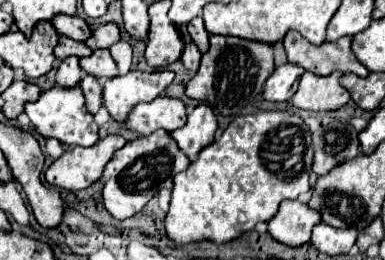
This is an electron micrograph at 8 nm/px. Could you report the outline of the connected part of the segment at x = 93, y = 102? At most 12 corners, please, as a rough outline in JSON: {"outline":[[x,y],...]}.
{"outline":[[84,75],[80,89],[88,111],[102,107],[102,87],[92,75]]}

